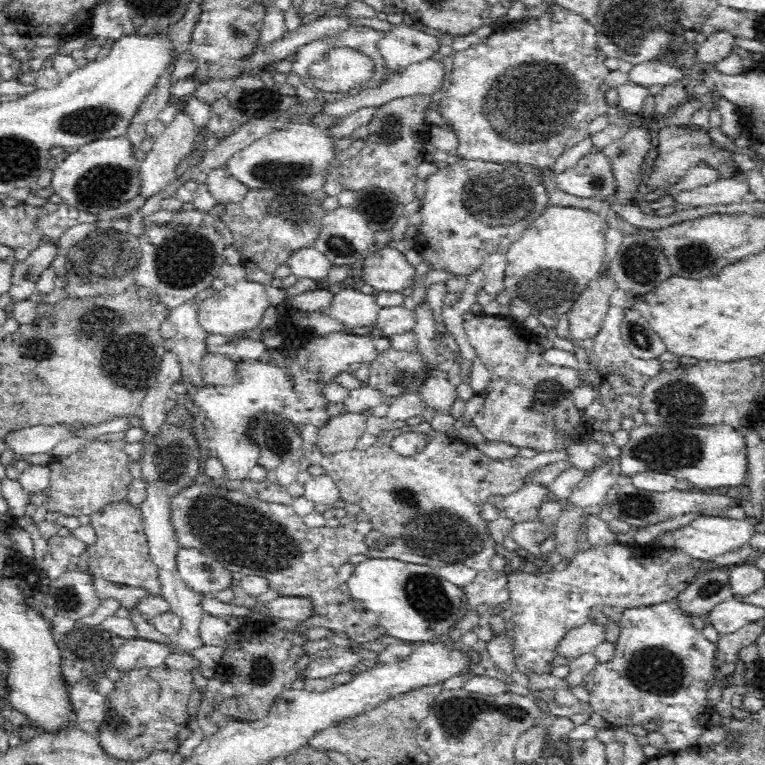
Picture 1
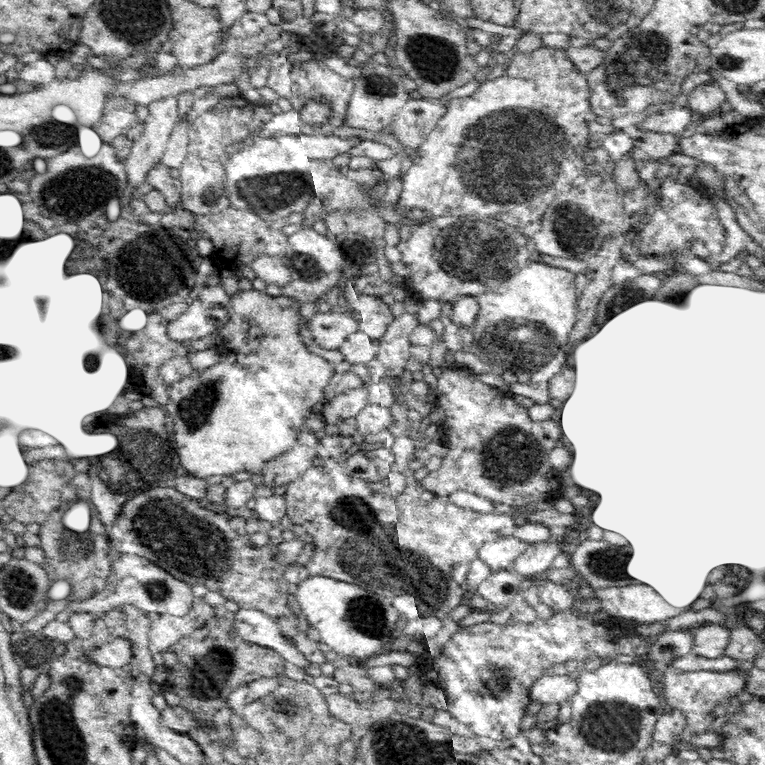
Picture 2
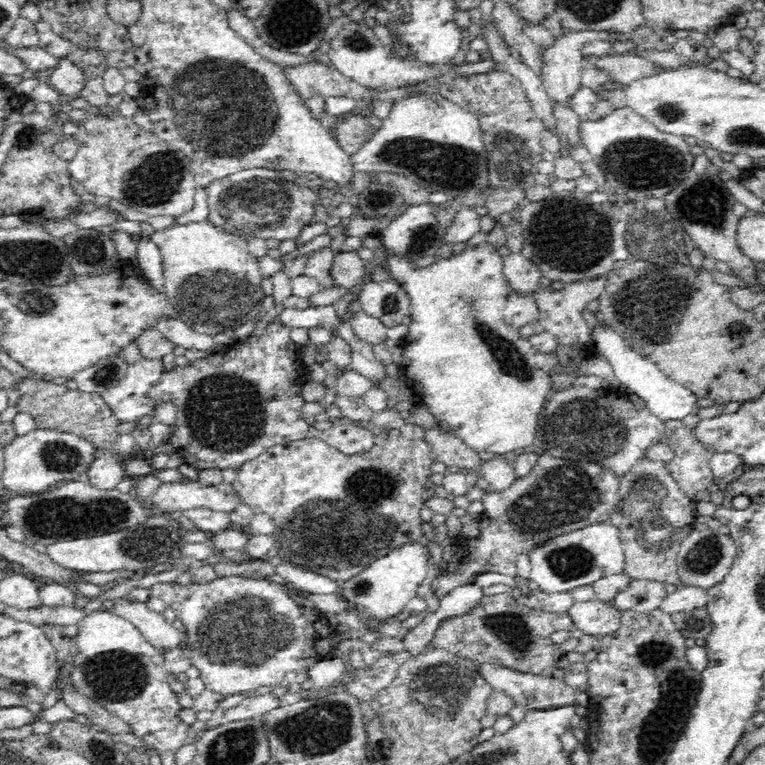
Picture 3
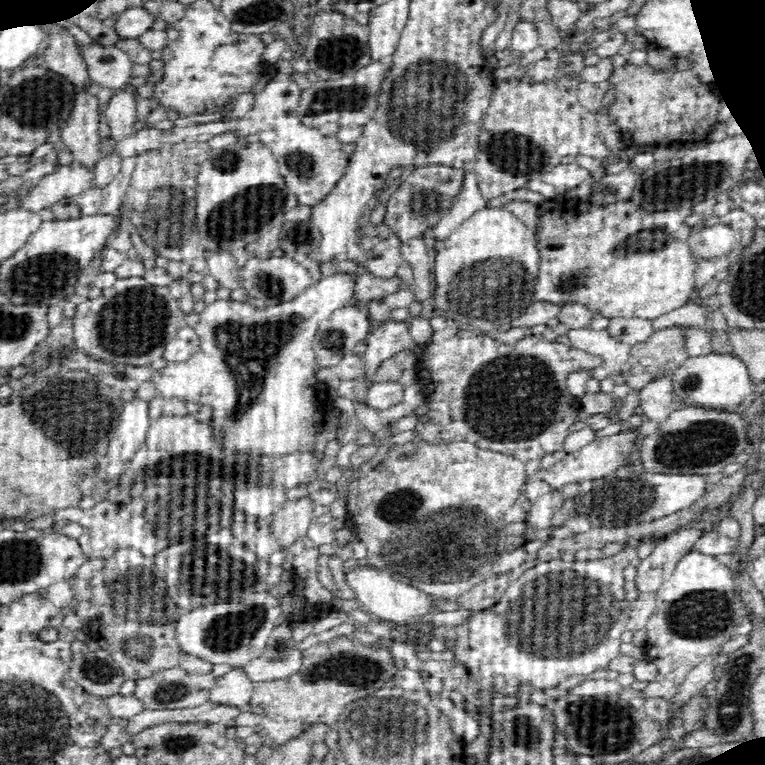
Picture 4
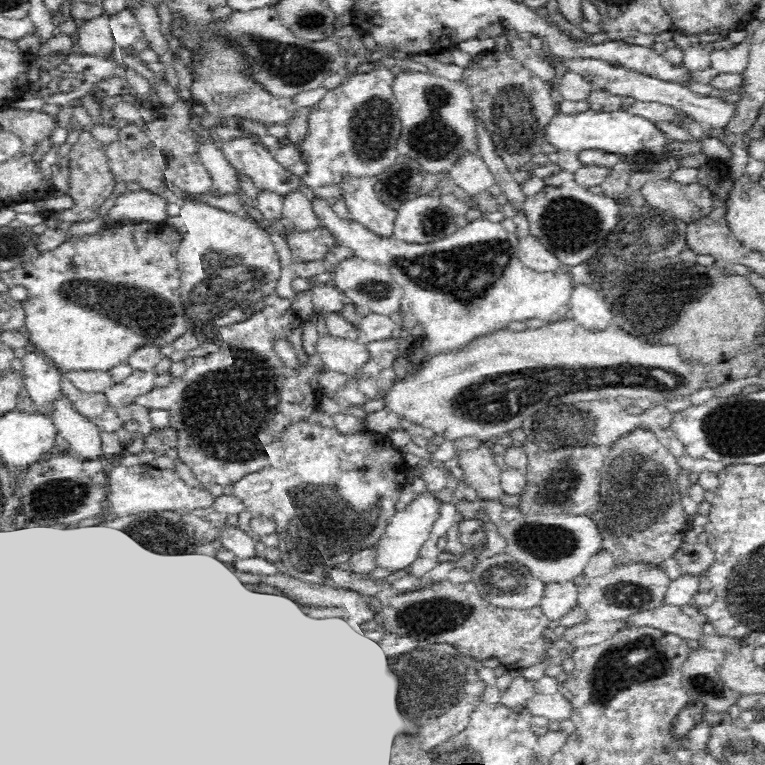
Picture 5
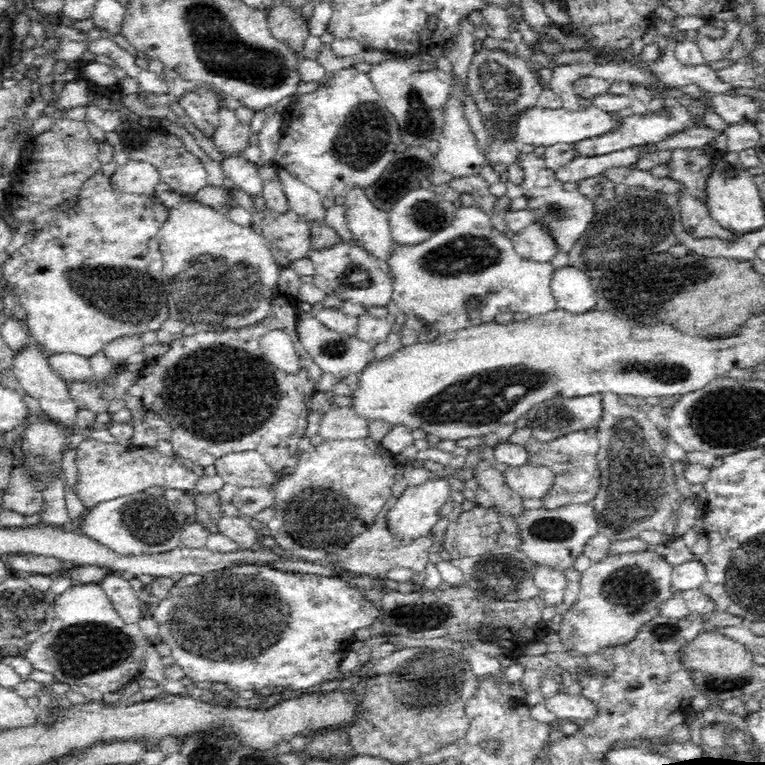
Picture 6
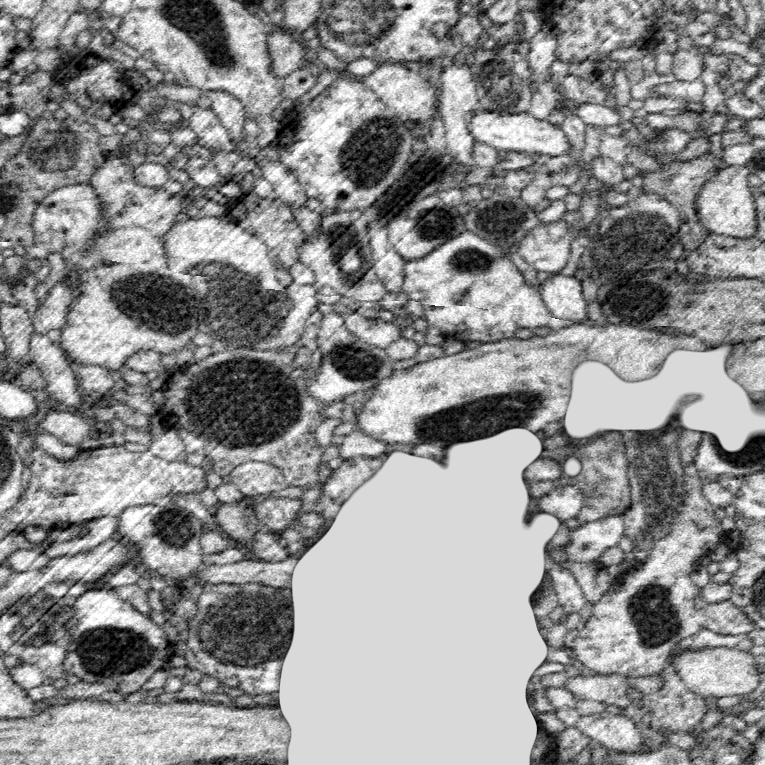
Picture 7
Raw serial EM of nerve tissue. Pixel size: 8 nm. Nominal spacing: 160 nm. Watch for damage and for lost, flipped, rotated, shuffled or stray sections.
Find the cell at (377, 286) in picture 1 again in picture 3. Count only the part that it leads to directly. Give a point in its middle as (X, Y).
(349, 269)

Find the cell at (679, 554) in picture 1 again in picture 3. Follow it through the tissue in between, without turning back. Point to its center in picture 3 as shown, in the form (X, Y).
(243, 634)

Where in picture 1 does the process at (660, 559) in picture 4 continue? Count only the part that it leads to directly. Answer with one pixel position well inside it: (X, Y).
(584, 639)

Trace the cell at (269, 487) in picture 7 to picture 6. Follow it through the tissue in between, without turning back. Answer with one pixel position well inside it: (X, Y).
(332, 495)

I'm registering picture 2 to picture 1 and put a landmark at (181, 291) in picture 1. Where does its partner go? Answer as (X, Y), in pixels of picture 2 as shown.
(147, 304)

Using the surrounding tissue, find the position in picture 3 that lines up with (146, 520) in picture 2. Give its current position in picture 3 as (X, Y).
(579, 496)

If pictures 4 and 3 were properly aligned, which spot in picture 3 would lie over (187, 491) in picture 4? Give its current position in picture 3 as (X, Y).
(566, 405)

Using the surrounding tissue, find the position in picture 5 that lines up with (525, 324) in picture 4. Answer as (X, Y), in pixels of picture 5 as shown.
(202, 345)

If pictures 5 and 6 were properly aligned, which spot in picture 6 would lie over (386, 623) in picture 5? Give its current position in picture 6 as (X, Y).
(384, 622)

